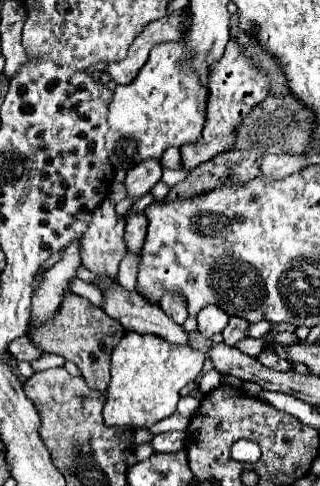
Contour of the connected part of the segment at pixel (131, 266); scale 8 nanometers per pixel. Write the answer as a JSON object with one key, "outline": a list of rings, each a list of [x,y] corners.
{"outline":[[[127,253],[120,262],[120,272],[116,276],[116,282],[120,282],[122,288],[130,292],[138,292],[138,266],[140,254]]]}

